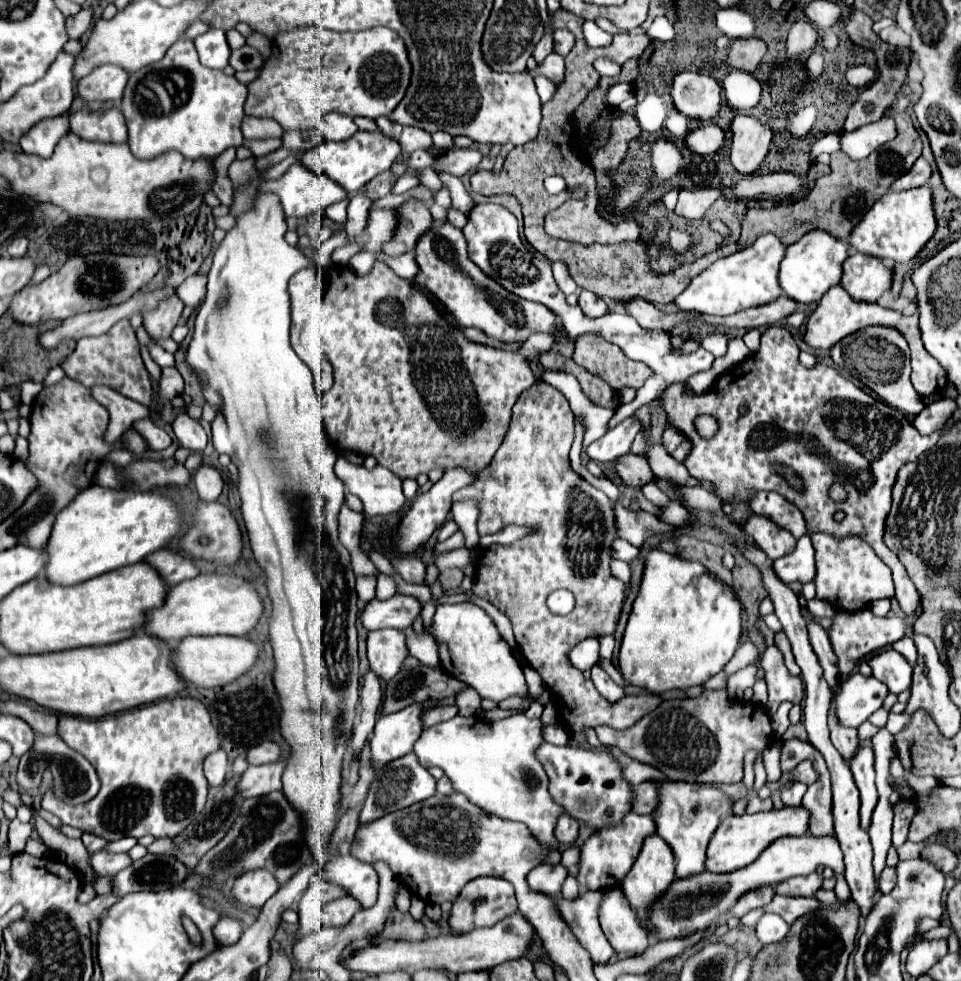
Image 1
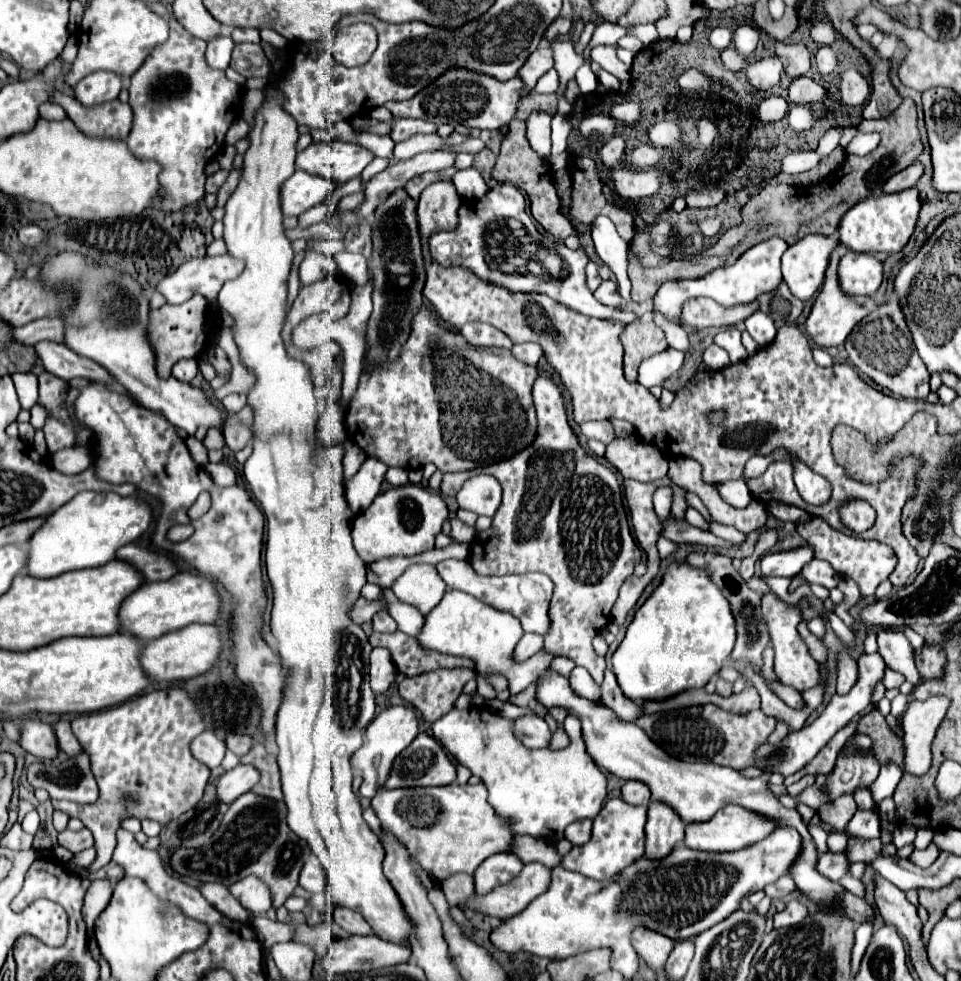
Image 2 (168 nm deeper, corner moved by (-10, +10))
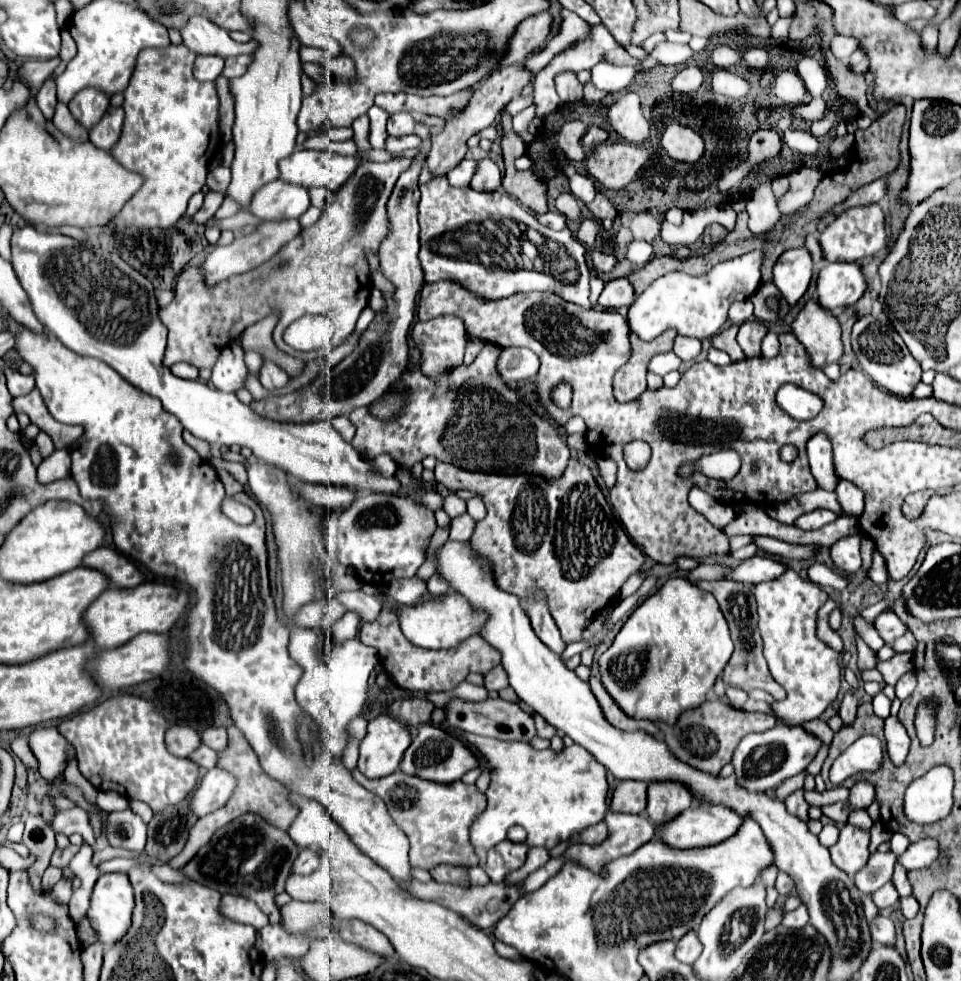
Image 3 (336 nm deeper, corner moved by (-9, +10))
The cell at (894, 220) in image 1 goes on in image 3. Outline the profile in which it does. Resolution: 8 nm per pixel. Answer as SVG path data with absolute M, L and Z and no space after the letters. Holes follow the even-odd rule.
M877 204L857 206L841 212L831 224L823 228L819 234L819 244L823 250L823 258L827 262L855 262L865 256L873 256L877 250L885 246L883 238L883 210Z

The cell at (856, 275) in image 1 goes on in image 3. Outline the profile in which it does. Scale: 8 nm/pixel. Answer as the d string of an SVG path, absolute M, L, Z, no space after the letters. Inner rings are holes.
M825 264L817 278L817 302L825 310L855 304L865 292L865 278L859 264Z

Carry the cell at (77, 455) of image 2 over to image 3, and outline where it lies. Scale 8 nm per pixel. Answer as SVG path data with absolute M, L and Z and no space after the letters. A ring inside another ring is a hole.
M55 450L37 468L37 480L39 480L39 484L51 484L55 480L61 480L61 478L69 476L69 468L71 468L69 452L67 450Z

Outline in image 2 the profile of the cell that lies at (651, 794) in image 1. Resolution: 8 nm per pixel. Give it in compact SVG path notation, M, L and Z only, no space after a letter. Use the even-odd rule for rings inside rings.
M628 780L624 786L622 786L622 798L628 802L628 804L642 804L642 806L648 806L650 802L650 788L638 780Z

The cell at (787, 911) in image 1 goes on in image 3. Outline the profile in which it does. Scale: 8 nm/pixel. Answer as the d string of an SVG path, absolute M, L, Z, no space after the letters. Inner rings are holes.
M877 916L871 922L871 938L877 944L885 944L885 946L895 946L895 924L885 918L885 916Z

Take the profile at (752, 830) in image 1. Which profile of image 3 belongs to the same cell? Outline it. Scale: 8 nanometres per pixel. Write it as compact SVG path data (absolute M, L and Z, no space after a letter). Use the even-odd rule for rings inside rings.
M711 804L711 808L691 806L685 812L681 812L677 820L669 820L669 824L661 824L661 828L655 828L655 834L657 838L661 838L661 842L669 844L671 848L701 848L701 846L719 844L729 836L733 836L739 830L741 820L743 818L737 816L737 812L725 808L723 804Z

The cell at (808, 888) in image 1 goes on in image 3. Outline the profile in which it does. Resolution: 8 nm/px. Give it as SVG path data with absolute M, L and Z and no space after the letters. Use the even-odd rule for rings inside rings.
M845 824L841 828L837 844L833 844L829 852L837 868L847 872L849 876L855 876L869 860L869 832L853 824Z

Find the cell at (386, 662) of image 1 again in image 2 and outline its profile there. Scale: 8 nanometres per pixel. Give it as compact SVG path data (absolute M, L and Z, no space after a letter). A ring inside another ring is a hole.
M380 612L378 616L374 616L372 624L374 624L374 632L396 632L398 630L396 620L388 612Z

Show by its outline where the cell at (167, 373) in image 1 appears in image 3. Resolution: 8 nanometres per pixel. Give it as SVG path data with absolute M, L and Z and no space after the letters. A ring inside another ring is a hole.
M179 362L179 364L175 364L173 368L171 368L171 372L175 374L175 376L179 376L179 378L185 378L185 380L197 380L197 368L195 366L191 366L191 364L185 364L185 362Z

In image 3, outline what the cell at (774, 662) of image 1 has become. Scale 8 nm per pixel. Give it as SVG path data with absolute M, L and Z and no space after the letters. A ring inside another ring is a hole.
M785 570L779 578L753 586L759 614L759 632L771 676L785 688L787 698L773 704L775 714L785 724L803 724L819 718L837 698L841 688L841 658L829 644L817 638L817 610L827 602L827 594L797 572Z

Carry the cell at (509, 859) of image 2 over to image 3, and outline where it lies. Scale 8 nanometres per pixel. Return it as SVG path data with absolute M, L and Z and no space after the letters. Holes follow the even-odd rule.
M503 840L501 844L493 846L487 854L487 866L485 872L489 874L491 882L503 882L503 878L521 868L525 858L527 858L527 844L523 842L511 842L511 840Z

